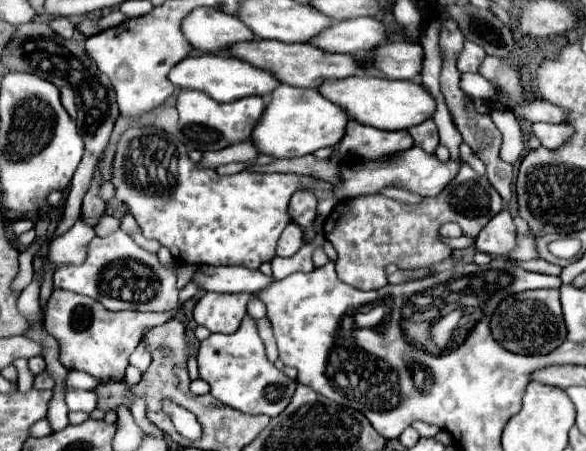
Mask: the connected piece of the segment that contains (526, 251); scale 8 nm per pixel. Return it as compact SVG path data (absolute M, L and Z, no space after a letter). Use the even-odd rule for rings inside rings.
M514 217L516 225L516 247L508 253L508 259L518 261L518 259L536 259L536 249L534 249L534 235L530 233L528 225L524 219Z

